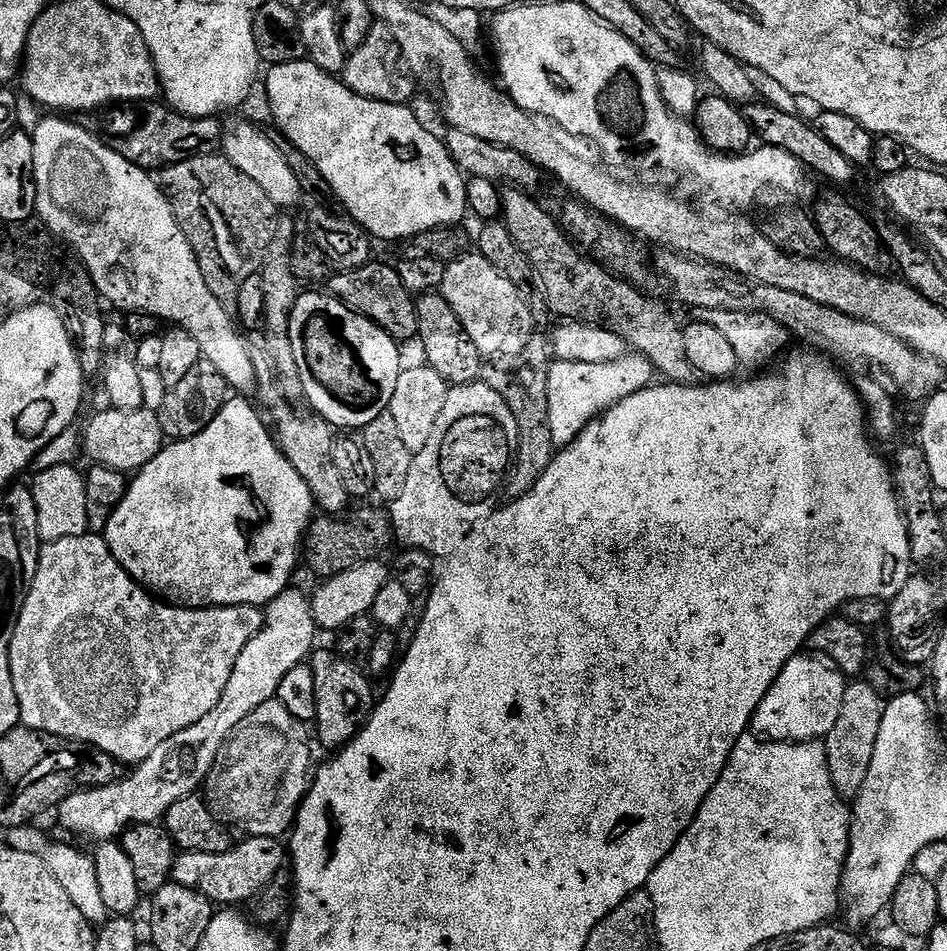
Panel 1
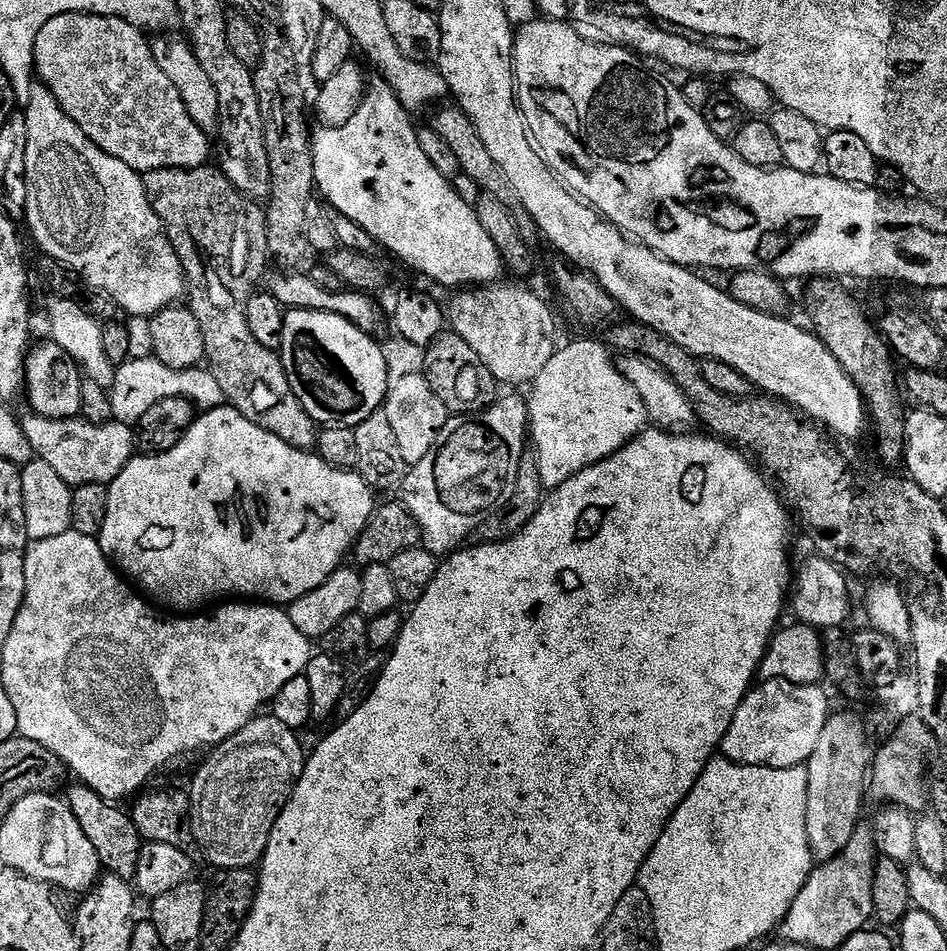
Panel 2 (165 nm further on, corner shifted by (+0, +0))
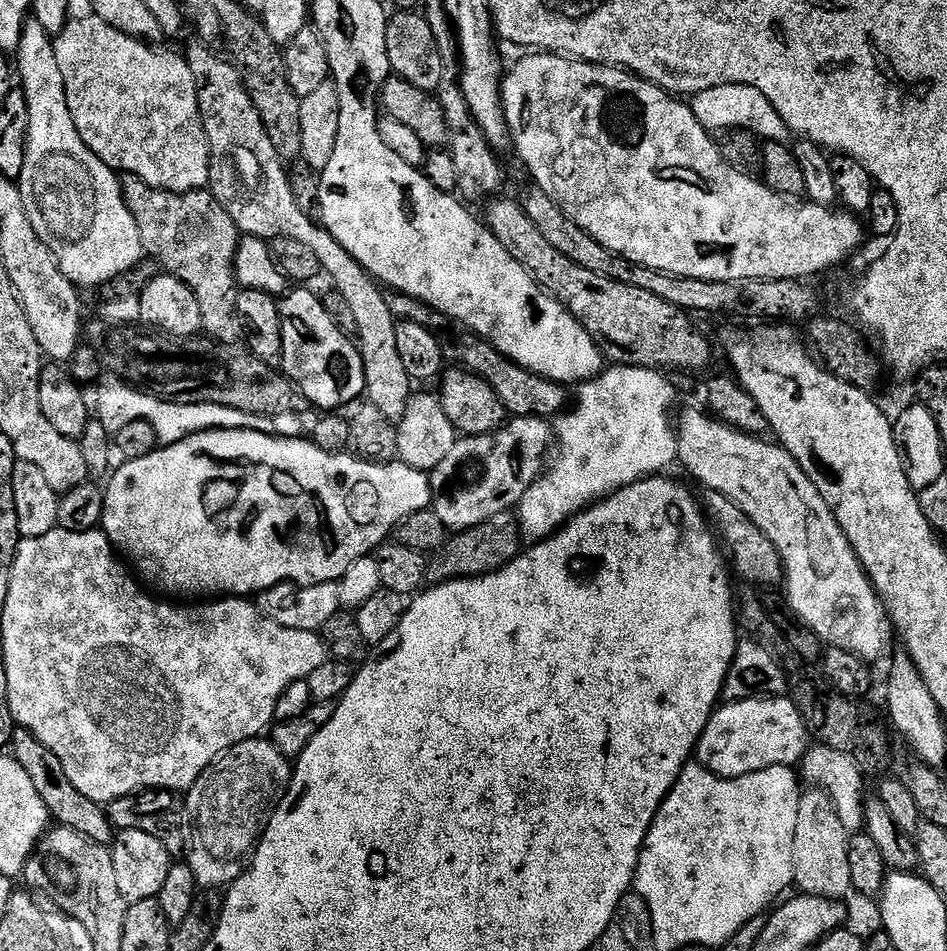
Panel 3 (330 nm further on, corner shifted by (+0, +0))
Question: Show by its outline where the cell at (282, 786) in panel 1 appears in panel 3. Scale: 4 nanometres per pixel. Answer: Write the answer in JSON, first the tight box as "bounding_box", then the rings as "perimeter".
{"bounding_box":[186,738,294,890],"perimeter":[[[257,738],[238,742],[220,759],[212,763],[186,792],[186,831],[188,851],[186,863],[194,870],[197,885],[204,890],[220,890],[231,885],[232,881],[244,873],[252,863],[252,856],[270,818],[280,810],[282,798],[287,794],[292,781],[294,764],[282,754],[278,746],[268,738]]]}

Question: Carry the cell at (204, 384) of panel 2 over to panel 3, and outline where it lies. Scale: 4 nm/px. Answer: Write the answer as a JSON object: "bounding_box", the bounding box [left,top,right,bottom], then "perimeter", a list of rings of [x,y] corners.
{"bounding_box":[94,375,277,445],"perimeter":[[[105,375],[99,381],[96,392],[96,404],[94,400],[95,415],[106,426],[106,430],[114,434],[122,430],[130,422],[145,420],[154,426],[161,445],[182,442],[187,436],[193,436],[196,432],[208,432],[212,428],[218,430],[250,430],[251,432],[265,432],[271,436],[277,435],[277,421],[271,416],[259,416],[258,414],[246,414],[242,410],[234,410],[230,406],[214,406],[213,404],[172,404],[168,400],[160,400],[157,396],[149,396],[127,384],[119,376]]]}

